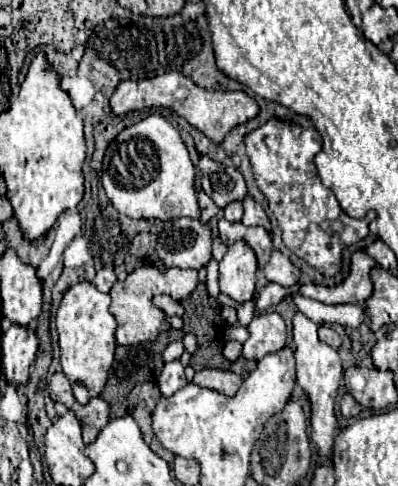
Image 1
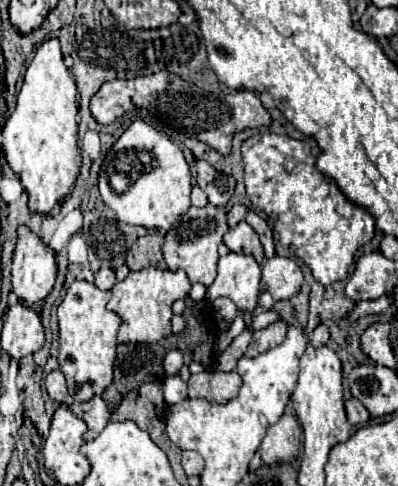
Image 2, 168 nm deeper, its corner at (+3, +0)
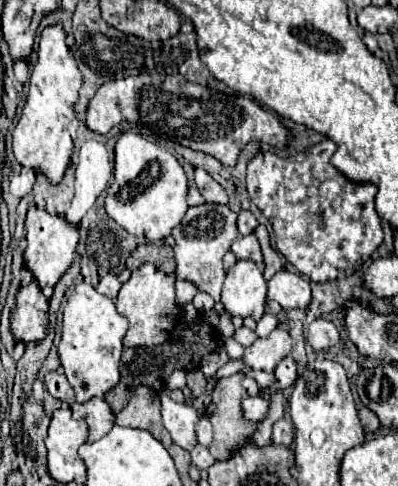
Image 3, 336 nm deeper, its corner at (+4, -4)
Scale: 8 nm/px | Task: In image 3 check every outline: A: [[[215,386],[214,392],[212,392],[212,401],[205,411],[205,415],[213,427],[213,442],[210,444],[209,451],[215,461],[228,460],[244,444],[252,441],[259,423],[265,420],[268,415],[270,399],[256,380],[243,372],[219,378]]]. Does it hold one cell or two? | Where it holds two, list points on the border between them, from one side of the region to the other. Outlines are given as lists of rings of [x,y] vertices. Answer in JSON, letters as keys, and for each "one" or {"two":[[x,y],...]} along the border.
{"A":{"two":[[263,391],[253,396],[247,396],[242,401],[243,414],[248,419],[259,422]]}}

